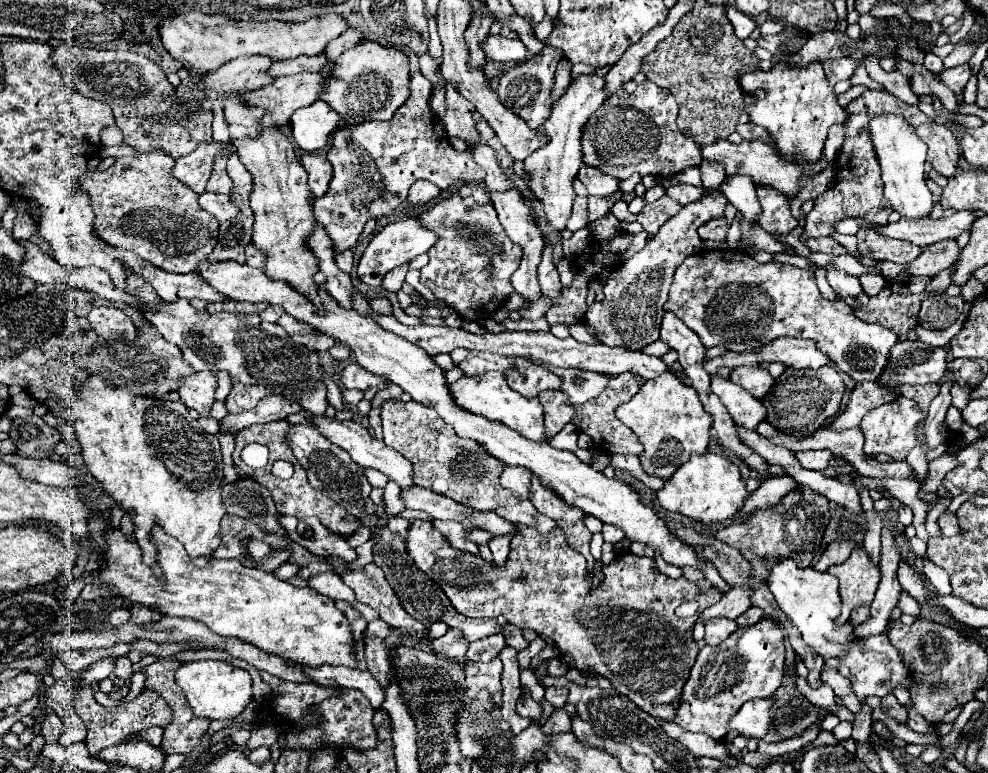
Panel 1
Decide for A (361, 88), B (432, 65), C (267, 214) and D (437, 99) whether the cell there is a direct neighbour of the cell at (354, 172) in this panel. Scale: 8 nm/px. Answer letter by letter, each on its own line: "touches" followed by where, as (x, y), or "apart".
A: touches (394, 112)
B: touches (427, 78)
C: touches (313, 213)
D: touches (432, 109)

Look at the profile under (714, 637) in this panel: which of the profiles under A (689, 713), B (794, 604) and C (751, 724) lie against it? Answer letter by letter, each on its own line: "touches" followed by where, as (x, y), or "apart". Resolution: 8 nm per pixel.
A: touches (724, 640)
B: apart
C: apart

